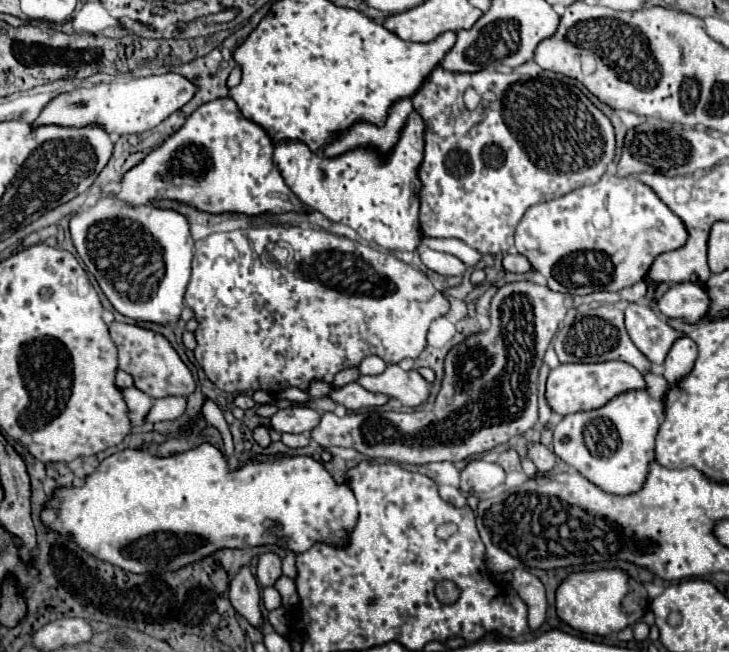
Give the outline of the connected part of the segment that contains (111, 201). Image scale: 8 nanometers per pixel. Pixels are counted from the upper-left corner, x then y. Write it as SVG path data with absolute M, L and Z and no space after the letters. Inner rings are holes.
M106 195L94 207L76 213L70 219L70 235L80 259L96 277L102 293L118 313L134 321L148 321L158 325L172 325L180 319L194 255L194 241L190 237L186 217L174 211L156 209L152 205L128 207L114 195Z

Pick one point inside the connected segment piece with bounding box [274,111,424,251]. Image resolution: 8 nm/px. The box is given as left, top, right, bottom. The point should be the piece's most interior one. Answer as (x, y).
(377, 195)

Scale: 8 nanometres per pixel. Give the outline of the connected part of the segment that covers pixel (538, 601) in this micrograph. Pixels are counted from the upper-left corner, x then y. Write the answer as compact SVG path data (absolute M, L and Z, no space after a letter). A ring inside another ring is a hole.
M516 569L512 587L520 595L520 599L528 605L528 625L538 629L546 619L546 591L540 579L526 569Z

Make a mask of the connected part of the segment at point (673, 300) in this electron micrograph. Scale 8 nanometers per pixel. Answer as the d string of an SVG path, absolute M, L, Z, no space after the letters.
M678 283L670 287L660 299L658 309L670 319L682 319L686 323L700 321L710 307L706 289L696 283Z

